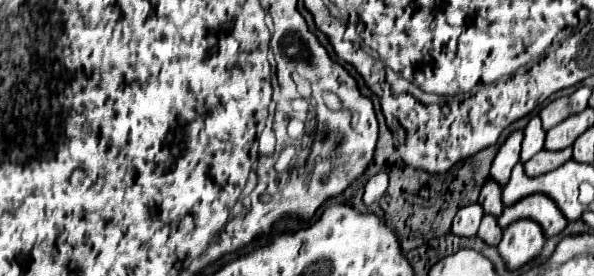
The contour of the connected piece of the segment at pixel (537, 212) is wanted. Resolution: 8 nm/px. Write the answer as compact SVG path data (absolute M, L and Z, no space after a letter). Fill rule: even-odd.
M542 193L526 195L520 201L516 201L514 205L504 207L502 215L498 217L498 225L504 229L510 223L514 223L516 219L526 219L526 217L538 221L540 227L544 229L546 237L562 233L568 225L566 217L558 209L558 205L548 195L542 195Z

